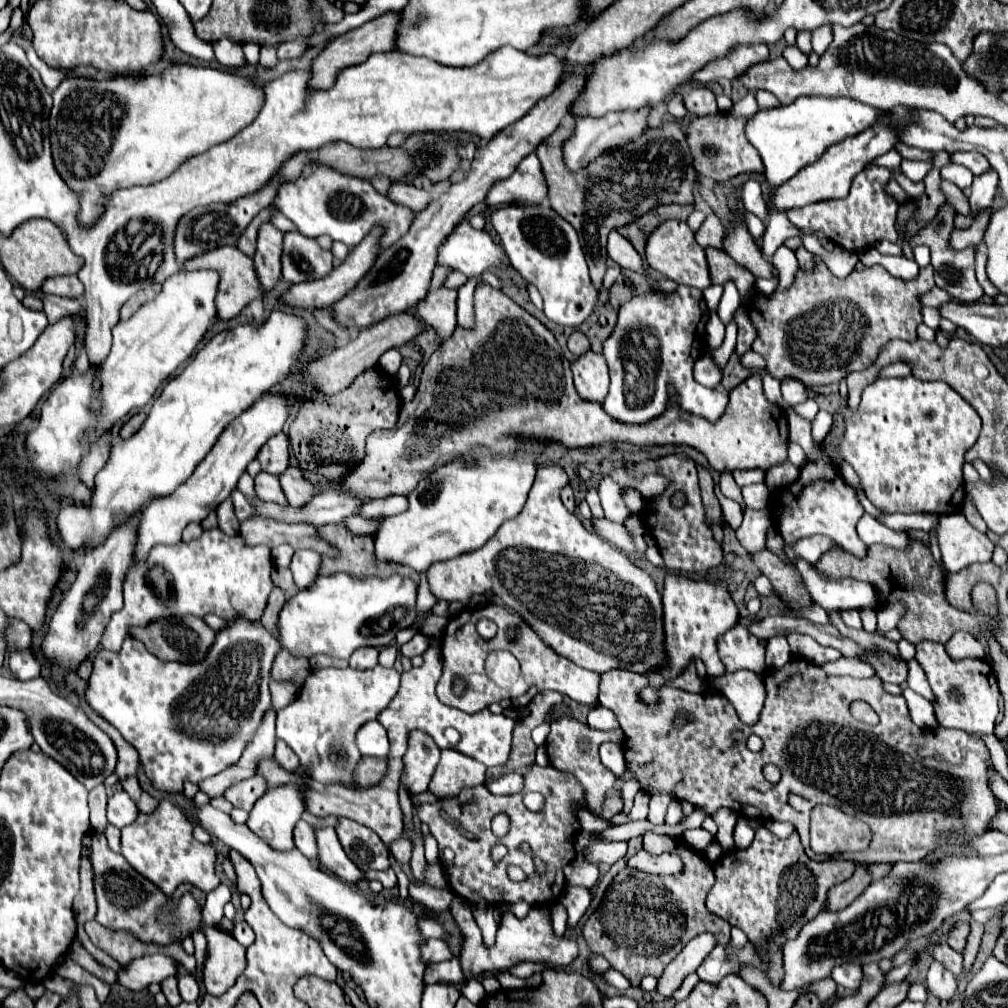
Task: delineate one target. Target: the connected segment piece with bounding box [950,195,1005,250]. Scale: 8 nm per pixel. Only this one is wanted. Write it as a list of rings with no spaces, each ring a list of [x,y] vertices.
[[[995,195],[992,209],[981,210],[977,213],[975,220],[969,228],[954,230],[950,237],[950,247],[955,250],[962,250],[969,246],[978,246],[982,240],[993,211],[1005,206],[1000,195]]]

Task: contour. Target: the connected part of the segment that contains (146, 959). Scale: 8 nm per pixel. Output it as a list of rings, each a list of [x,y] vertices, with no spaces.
[[[163,954],[143,956],[133,960],[119,972],[119,984],[129,990],[143,990],[153,982],[163,982],[169,976],[177,976],[177,962]]]

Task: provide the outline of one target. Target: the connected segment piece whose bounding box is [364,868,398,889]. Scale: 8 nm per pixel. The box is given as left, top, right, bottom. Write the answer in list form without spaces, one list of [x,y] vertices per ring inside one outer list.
[[[392,868],[385,871],[368,870],[364,874],[367,881],[377,879],[382,883],[384,888],[390,889],[397,885],[398,880]]]

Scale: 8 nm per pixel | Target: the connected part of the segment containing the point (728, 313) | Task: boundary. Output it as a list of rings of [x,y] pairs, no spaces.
[[[727,282],[725,284],[725,292],[723,292],[723,298],[721,298],[721,304],[719,304],[719,310],[717,310],[717,316],[721,318],[721,322],[727,326],[733,318],[733,312],[741,306],[741,298],[739,298],[739,292],[735,288],[733,282]]]

